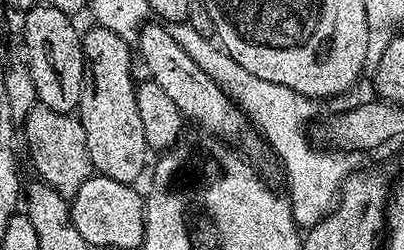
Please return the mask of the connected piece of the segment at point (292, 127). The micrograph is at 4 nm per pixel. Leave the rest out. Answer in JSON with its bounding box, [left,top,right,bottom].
[168,21,362,228]

